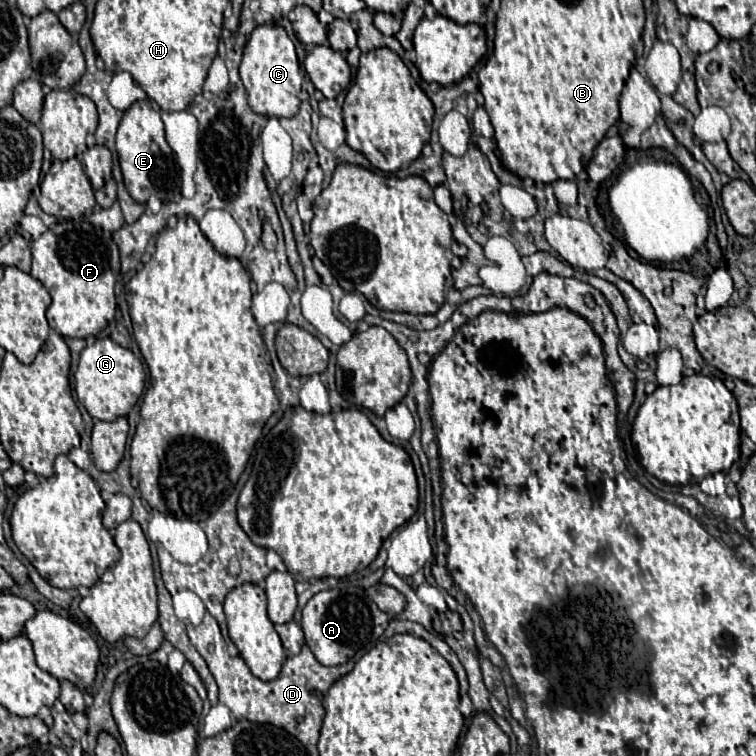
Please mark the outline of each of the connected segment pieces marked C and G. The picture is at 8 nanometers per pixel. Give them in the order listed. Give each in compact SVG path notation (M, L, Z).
M263 24L253 30L249 42L245 44L239 72L249 96L249 106L255 114L267 118L293 118L299 112L299 94L305 74L299 68L293 42L281 26Z
M103 338L81 352L81 360L75 372L75 392L79 402L91 414L91 418L113 422L119 416L127 416L127 412L143 394L143 390L145 390L143 364L137 356L133 356L131 350L115 344L111 338Z

